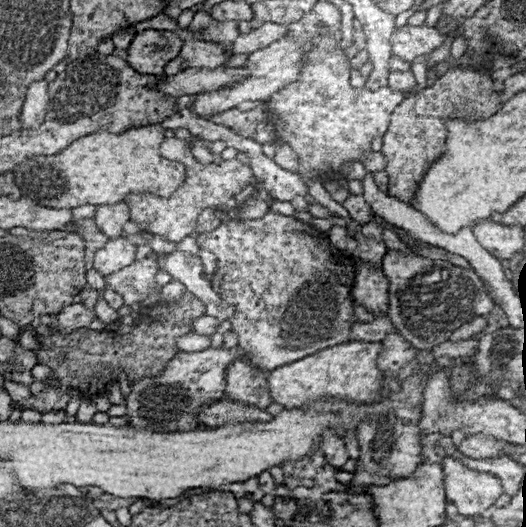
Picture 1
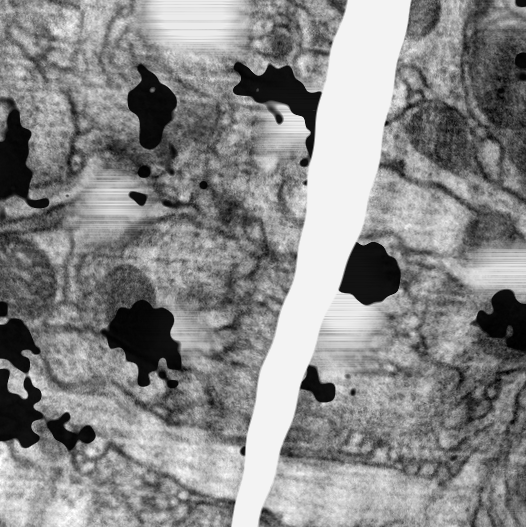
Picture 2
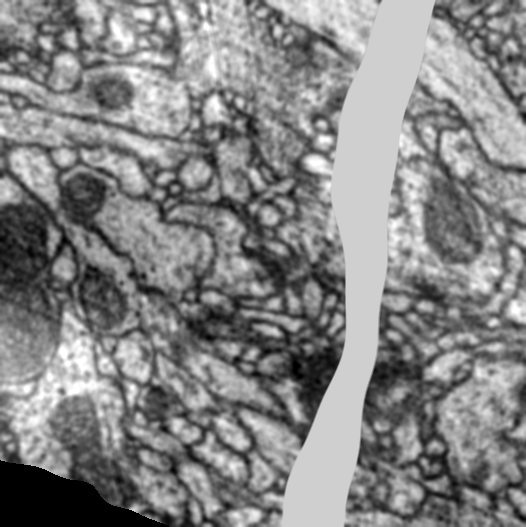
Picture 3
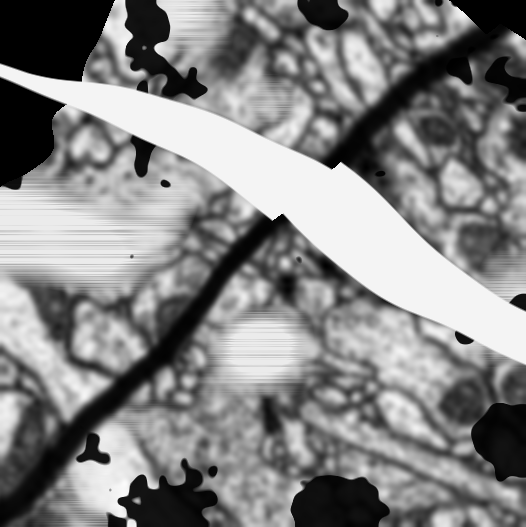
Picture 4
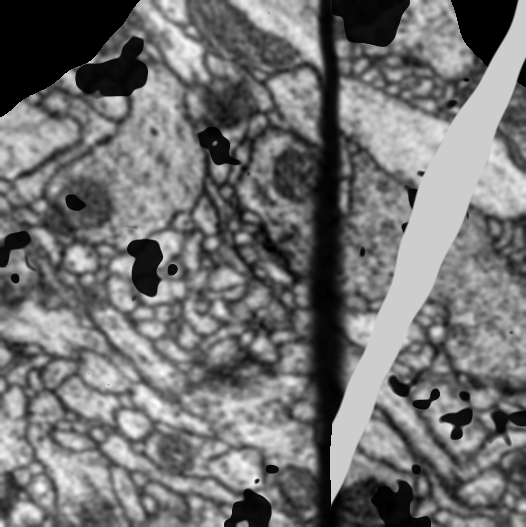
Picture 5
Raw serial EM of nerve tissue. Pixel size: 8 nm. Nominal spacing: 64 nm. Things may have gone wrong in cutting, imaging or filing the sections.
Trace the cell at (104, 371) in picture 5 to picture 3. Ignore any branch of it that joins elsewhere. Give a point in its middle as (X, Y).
(235, 436)

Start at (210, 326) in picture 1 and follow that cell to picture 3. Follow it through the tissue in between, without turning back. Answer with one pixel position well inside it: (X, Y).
(322, 141)

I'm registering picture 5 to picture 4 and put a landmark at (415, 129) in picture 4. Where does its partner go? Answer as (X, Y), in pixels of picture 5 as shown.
(178, 431)

